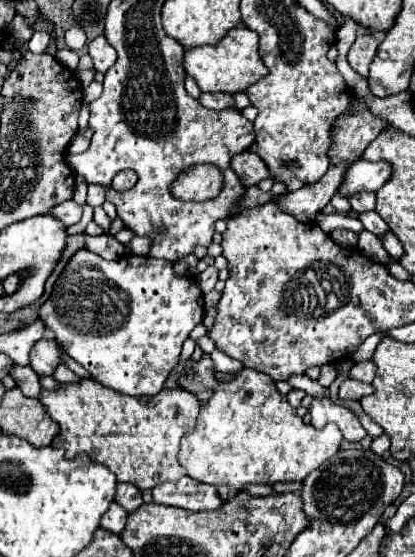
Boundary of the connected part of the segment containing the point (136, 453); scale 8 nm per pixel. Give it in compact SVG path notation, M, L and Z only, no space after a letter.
M82 379L74 385L62 385L58 391L42 389L40 401L60 425L62 443L56 439L54 447L62 445L64 457L74 459L80 453L88 453L94 463L106 465L120 483L132 483L140 491L186 475L178 463L180 439L200 409L200 401L190 391L162 389L156 397L144 401L144 397L122 395L98 381Z

